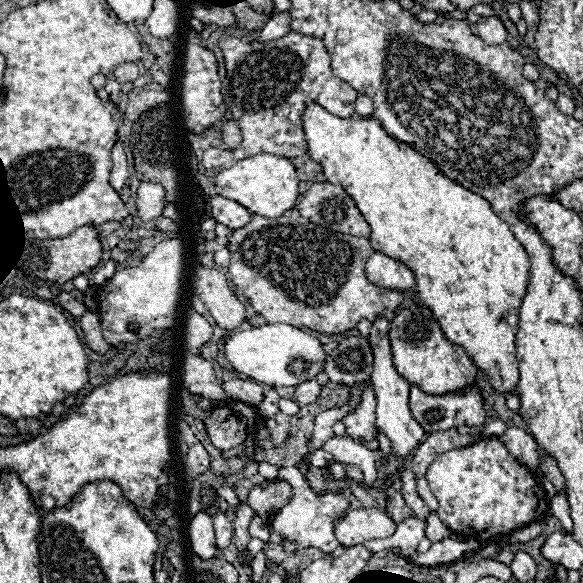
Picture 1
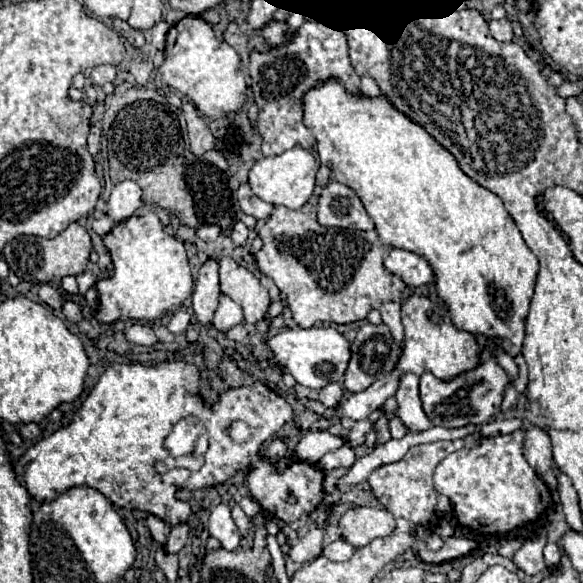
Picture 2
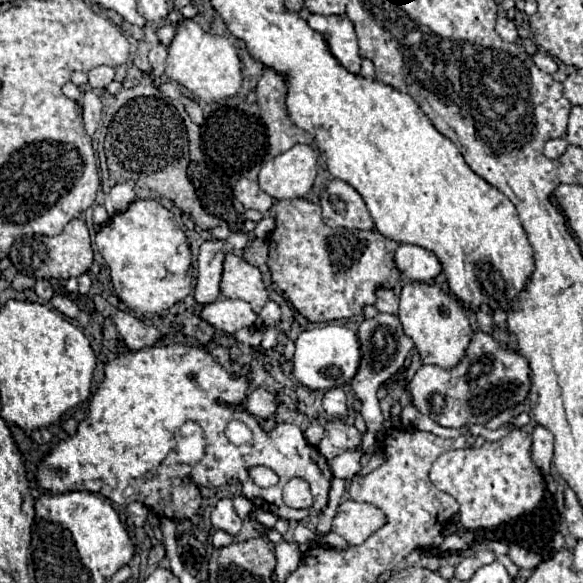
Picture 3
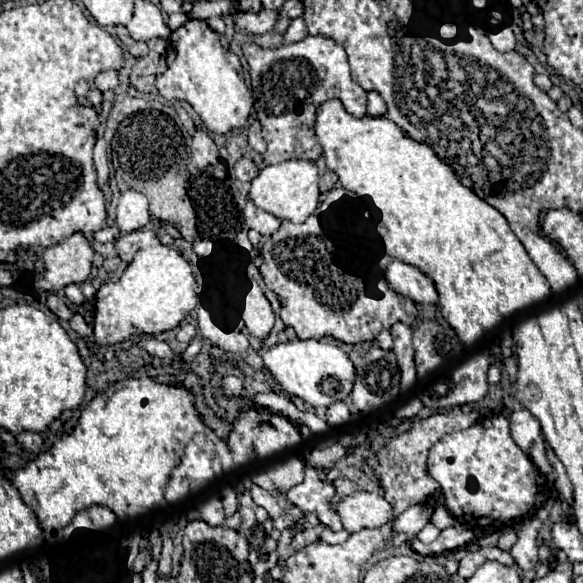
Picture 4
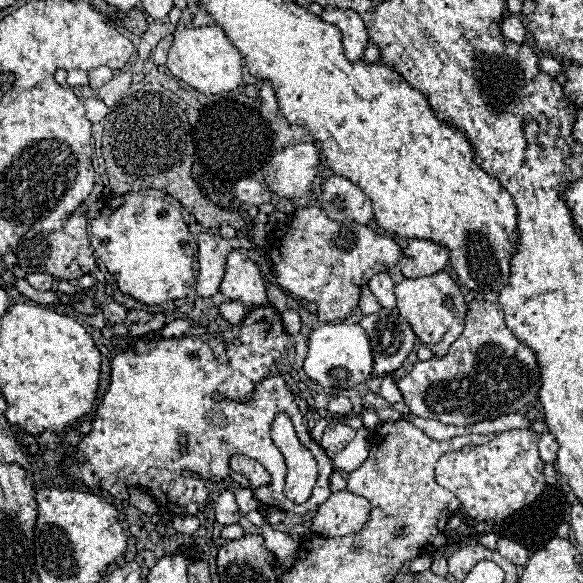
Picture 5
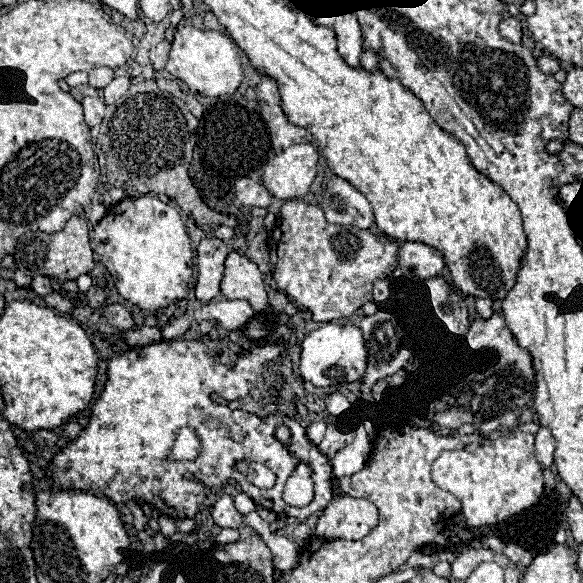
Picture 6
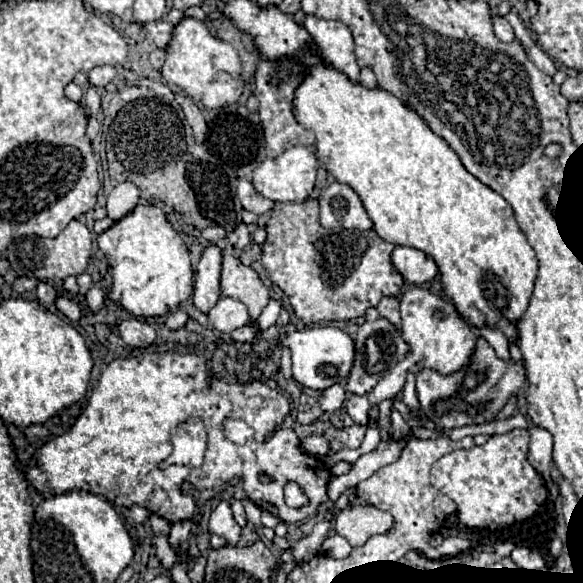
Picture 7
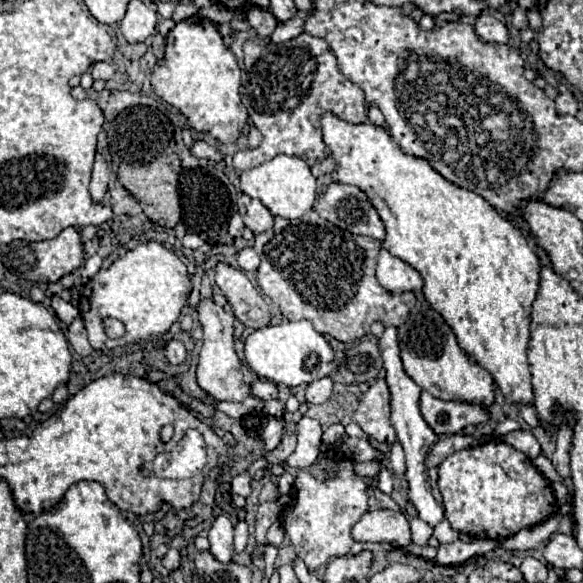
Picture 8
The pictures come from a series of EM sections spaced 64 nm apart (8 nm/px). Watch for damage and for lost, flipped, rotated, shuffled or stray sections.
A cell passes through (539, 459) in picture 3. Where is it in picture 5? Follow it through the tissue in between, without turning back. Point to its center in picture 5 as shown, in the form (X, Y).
(549, 446)

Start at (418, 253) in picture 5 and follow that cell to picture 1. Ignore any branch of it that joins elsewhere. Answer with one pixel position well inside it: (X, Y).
(382, 270)

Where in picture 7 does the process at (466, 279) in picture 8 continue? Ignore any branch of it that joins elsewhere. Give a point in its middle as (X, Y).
(418, 195)

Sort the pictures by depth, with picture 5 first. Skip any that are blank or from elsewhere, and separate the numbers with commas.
5, 6, 3, 7, 2, 4, 1, 8

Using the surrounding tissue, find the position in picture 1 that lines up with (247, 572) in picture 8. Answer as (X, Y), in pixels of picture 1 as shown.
(228, 573)

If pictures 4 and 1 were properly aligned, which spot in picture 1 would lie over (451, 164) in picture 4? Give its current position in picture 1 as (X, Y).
(440, 154)

